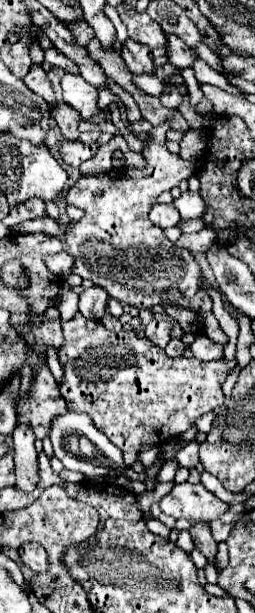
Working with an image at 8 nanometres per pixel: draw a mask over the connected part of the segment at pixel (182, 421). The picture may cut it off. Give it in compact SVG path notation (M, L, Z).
M77 313L69 321L61 321L61 327L65 343L59 351L59 363L63 367L63 381L59 385L59 391L67 401L67 409L87 413L93 419L95 427L123 451L127 467L135 463L137 449L141 445L157 445L157 437L161 439L161 443L167 443L173 435L187 431L203 413L221 407L225 401L221 383L235 369L235 361L199 363L197 359L187 357L171 359L149 339L137 337L133 331L121 331L115 335L107 331L101 321L85 319L81 313Z

